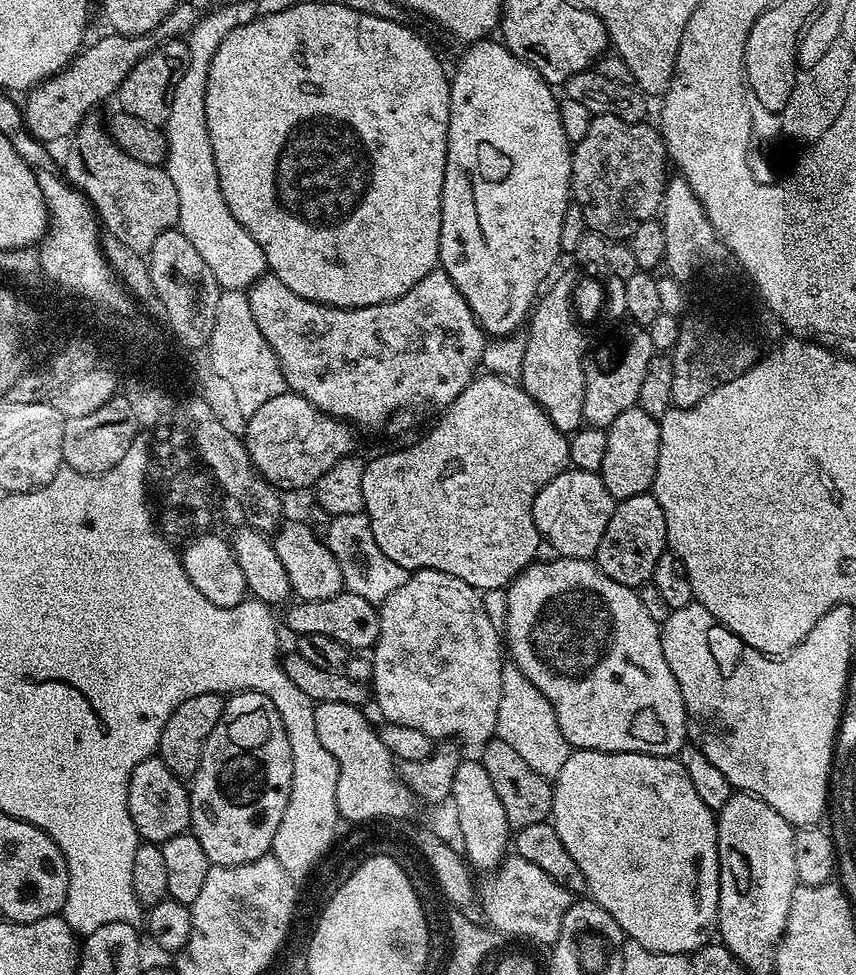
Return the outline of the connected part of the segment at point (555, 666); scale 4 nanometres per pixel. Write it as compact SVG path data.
M560 556L554 562L541 564L533 562L508 585L506 589L506 618L502 625L502 636L506 641L506 652L511 663L515 664L542 694L554 706L558 726L562 726L562 734L573 749L594 750L595 752L641 752L655 756L676 756L688 740L688 719L684 713L682 694L678 690L678 682L666 666L666 654L662 654L660 641L660 625L646 614L646 606L642 606L639 591L627 588L620 582L608 577L591 559L579 560L569 556Z

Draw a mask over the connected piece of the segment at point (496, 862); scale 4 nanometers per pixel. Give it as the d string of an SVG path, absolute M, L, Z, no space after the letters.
M461 759L458 771L454 773L450 804L456 807L456 828L460 831L461 842L464 843L462 852L467 863L476 870L499 868L510 848L510 829L506 810L502 810L502 801L498 799L498 793L490 783L490 774L486 774L486 766L482 766L479 759Z

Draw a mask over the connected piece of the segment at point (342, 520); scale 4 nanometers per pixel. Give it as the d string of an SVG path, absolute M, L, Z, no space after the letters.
M363 512L333 516L327 522L326 543L330 554L338 558L338 570L342 570L342 582L347 591L379 606L387 596L394 594L394 590L398 590L398 586L402 586L402 582L408 580L410 573L398 566L398 562L386 558L378 542L374 542L374 530L370 530L370 522Z

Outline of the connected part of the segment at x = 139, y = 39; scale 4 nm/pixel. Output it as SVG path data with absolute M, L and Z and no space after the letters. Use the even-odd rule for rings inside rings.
M177 3L170 14L166 14L163 22L152 32L141 36L121 36L107 34L97 44L89 43L73 59L68 67L63 68L56 76L51 76L42 84L27 93L28 101L22 104L25 126L37 140L53 142L52 140L67 141L75 133L83 120L89 119L91 108L99 106L103 100L117 95L126 82L126 74L138 66L138 62L153 48L166 43L167 40L187 37L198 19L198 11L192 4Z

